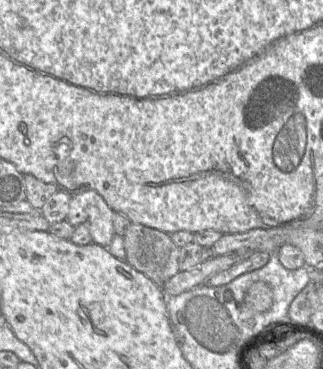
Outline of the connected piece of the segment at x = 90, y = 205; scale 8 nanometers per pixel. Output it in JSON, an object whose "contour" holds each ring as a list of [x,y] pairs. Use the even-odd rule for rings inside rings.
{"contour":[[[85,190],[71,196],[66,220],[74,227],[87,224],[94,243],[108,247],[115,235],[114,210],[95,190]]]}

